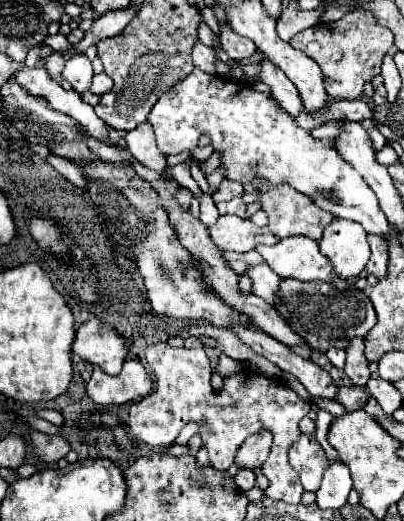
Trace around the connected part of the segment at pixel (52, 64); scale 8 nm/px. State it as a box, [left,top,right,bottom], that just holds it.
[46,52,70,88]

